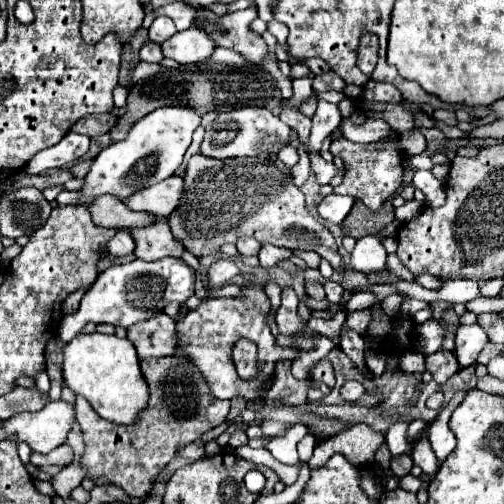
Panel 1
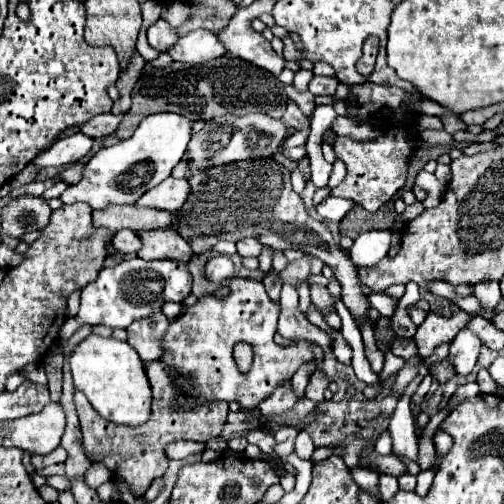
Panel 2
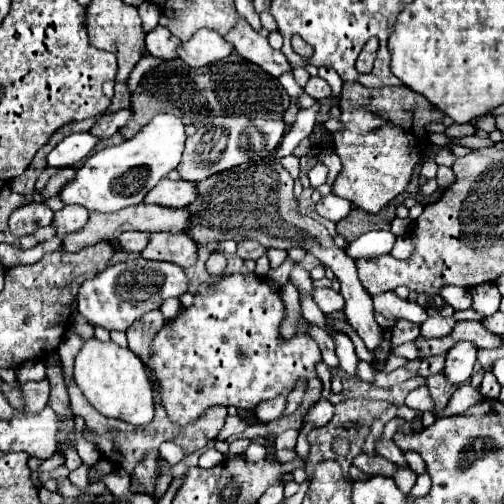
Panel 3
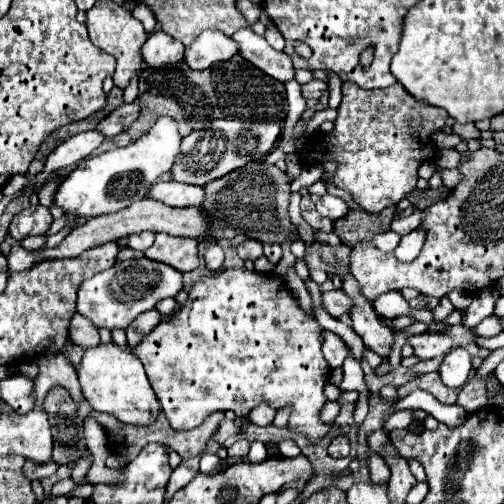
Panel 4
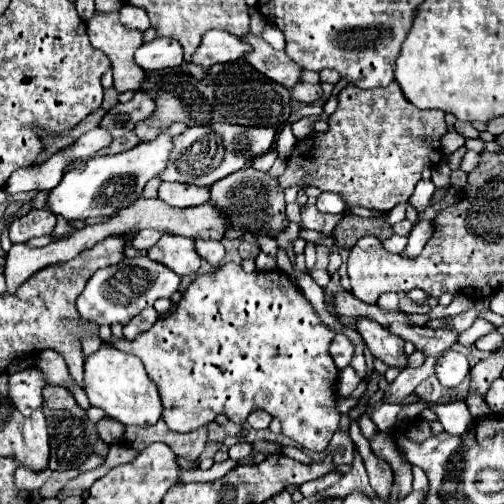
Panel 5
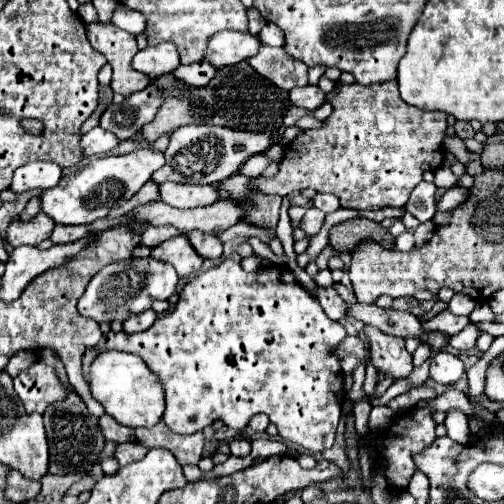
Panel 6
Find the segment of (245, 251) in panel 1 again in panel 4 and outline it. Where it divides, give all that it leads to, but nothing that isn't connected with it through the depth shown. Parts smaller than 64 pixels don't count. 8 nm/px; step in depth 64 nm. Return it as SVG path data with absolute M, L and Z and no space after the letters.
M244 240L236 250L242 260L256 260L262 256L262 244L256 240Z

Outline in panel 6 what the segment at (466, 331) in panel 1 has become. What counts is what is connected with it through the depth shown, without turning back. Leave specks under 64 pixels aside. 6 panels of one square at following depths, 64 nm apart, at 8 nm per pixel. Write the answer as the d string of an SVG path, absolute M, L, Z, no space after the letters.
M450 352L434 354L432 362L436 366L430 366L430 378L434 378L438 384L444 384L444 386L450 386L450 384L458 382L462 378L462 374L466 372L464 362Z

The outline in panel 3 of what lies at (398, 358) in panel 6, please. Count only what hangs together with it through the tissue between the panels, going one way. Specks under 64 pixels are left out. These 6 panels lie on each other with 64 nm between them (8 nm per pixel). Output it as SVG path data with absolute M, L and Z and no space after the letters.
M276 158L268 160L256 160L252 164L208 176L208 180L202 180L196 184L198 196L196 200L186 206L190 212L190 224L186 228L186 234L198 244L218 244L220 240L258 240L264 248L304 248L306 252L314 254L326 268L334 272L338 282L342 284L340 294L344 296L344 314L350 322L350 326L358 332L358 336L364 340L366 348L372 352L380 346L382 328L374 320L374 308L372 298L368 292L364 292L364 286L358 280L356 274L356 262L334 244L334 238L328 234L326 226L318 220L300 214L298 200L294 198L294 180L284 170L284 166Z

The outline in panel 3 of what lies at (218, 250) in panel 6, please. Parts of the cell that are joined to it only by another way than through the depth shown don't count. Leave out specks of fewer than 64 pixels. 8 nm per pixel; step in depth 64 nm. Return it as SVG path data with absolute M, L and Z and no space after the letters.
M212 252L206 262L206 270L212 278L222 278L226 274L226 266L228 266L228 260L222 252Z

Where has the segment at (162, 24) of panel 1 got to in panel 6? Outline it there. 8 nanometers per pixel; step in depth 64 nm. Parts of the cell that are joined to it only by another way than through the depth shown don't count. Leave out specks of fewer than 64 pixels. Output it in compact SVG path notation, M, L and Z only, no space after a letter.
M160 42L140 50L134 56L132 66L148 76L162 76L164 72L172 72L180 66L180 54L172 42Z

